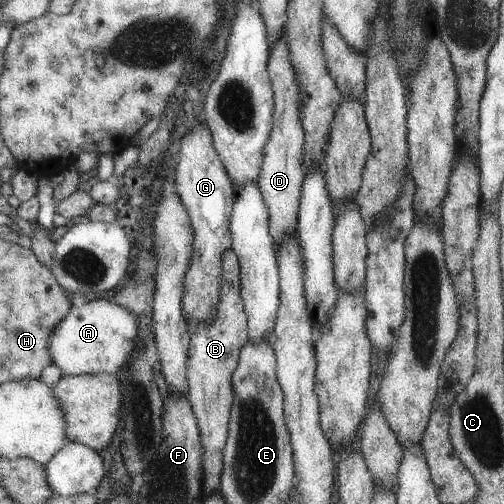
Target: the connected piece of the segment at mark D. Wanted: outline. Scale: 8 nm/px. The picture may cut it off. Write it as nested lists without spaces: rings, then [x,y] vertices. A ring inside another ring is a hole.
[[[279,38],[270,48],[268,61],[266,62],[268,79],[273,91],[274,109],[272,112],[272,127],[262,148],[263,160],[256,180],[257,188],[261,193],[269,215],[268,231],[269,236],[272,236],[276,250],[277,244],[295,230],[300,186],[305,175],[302,165],[304,134],[298,119],[298,108],[300,106],[298,92],[300,89],[288,54],[289,49],[286,41]]]

